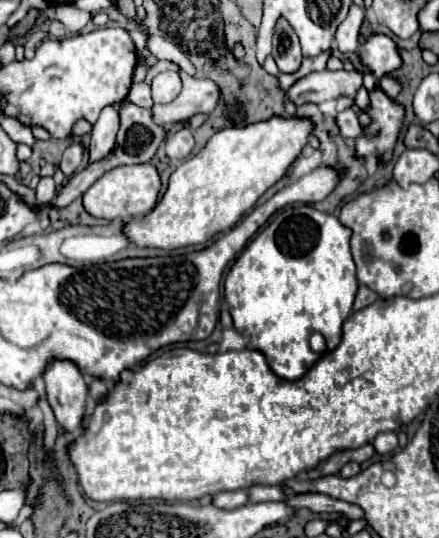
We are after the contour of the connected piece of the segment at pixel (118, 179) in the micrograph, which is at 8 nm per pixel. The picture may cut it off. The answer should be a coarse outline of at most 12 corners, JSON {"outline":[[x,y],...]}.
{"outline":[[122,165],[84,195],[92,217],[148,213],[160,193],[154,165]]}

